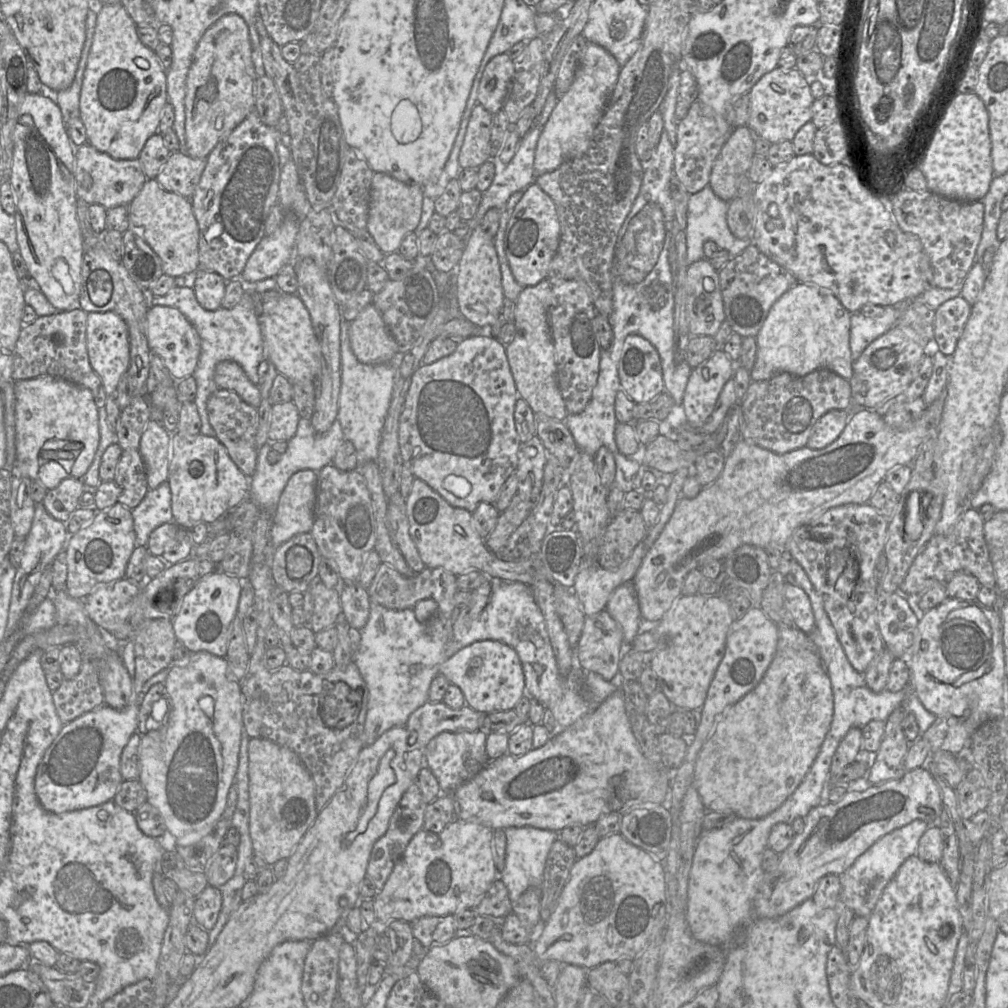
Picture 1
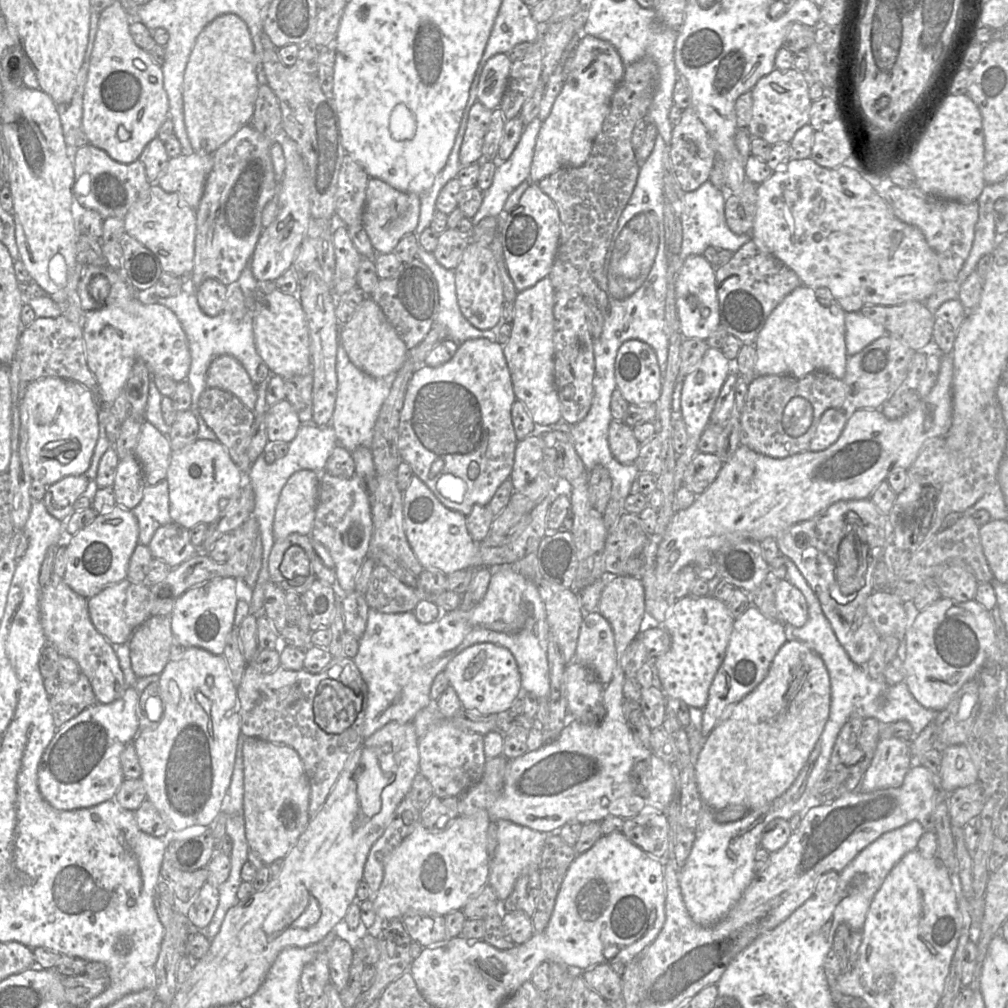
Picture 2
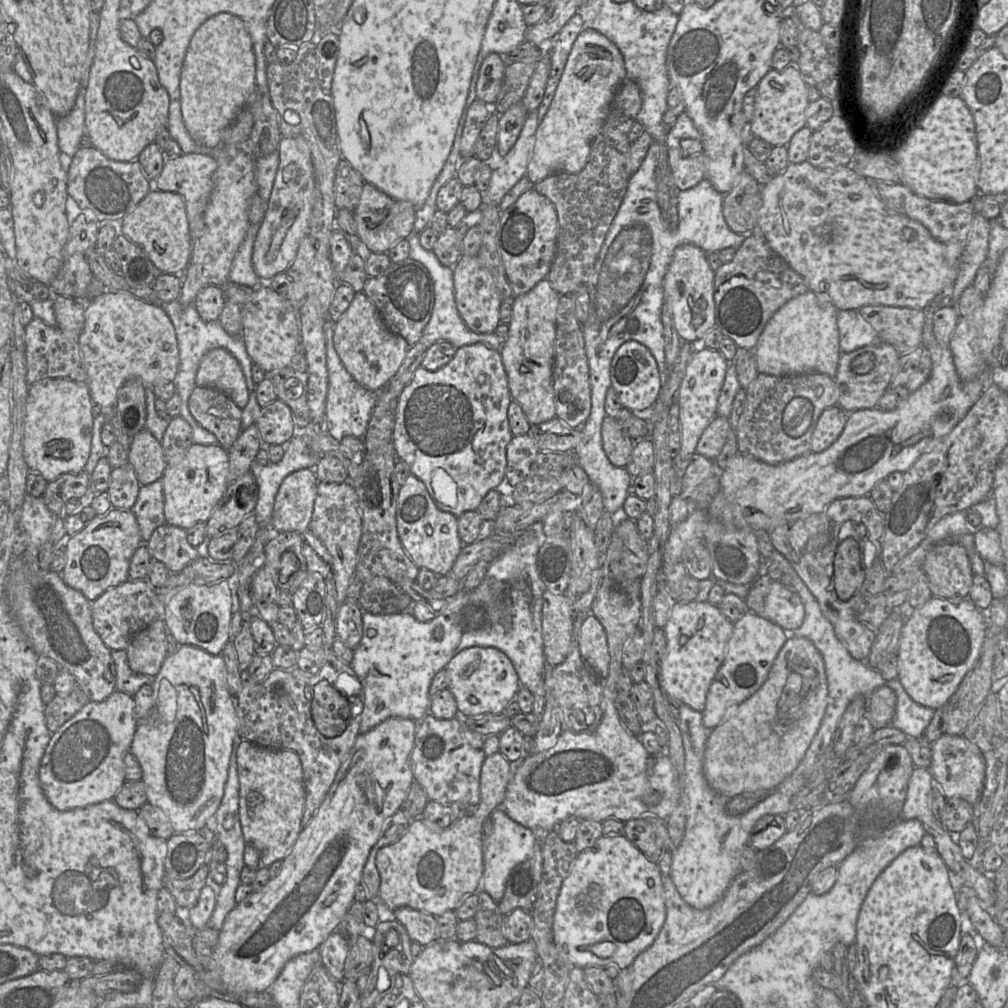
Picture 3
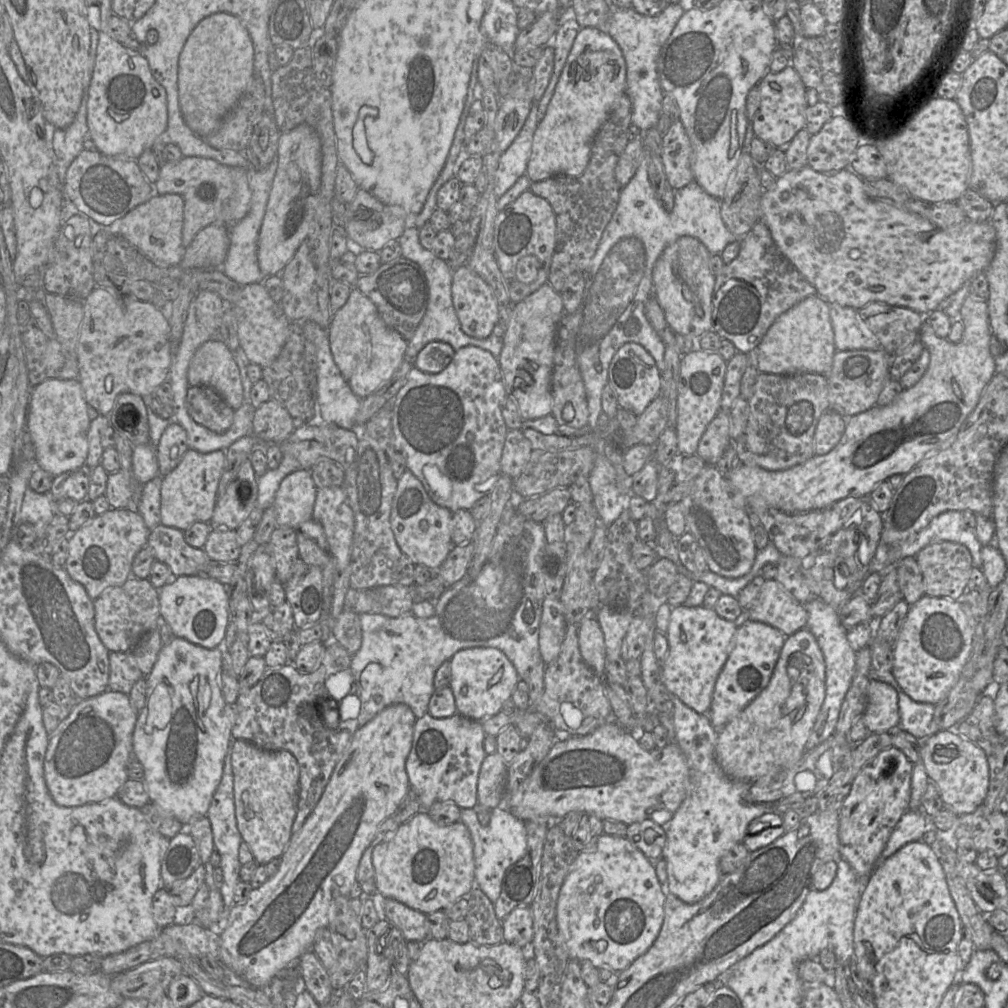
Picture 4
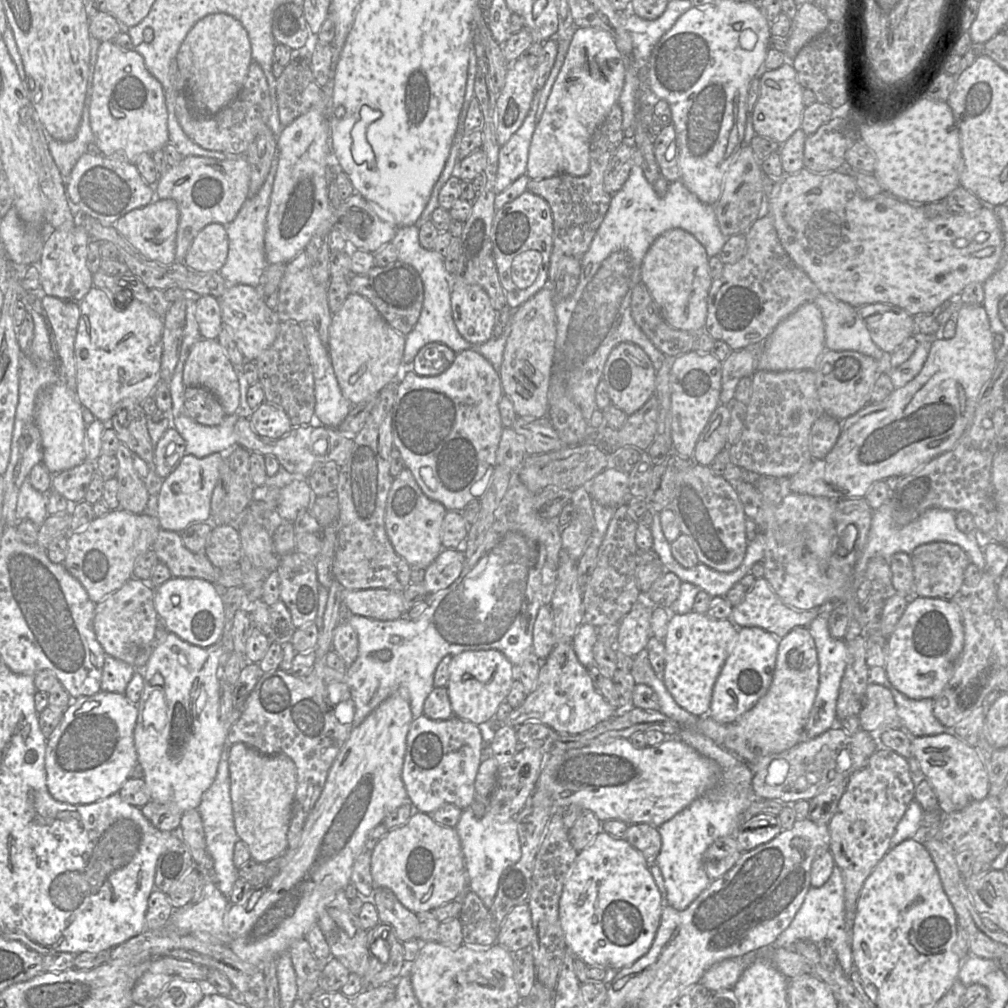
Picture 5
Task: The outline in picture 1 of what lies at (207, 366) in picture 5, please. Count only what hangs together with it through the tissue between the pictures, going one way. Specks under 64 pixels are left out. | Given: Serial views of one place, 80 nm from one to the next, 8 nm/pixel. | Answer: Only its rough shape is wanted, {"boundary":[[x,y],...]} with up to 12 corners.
{"boundary":[[234,361],[217,364],[218,389],[235,392],[247,404],[261,404],[254,385]]}

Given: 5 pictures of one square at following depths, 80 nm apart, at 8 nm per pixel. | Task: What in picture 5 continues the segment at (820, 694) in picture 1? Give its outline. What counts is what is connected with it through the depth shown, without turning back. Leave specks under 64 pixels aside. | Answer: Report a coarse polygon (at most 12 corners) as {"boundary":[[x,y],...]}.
{"boundary":[[808,627],[779,639],[772,683],[736,722],[760,755],[801,742],[819,684]]}

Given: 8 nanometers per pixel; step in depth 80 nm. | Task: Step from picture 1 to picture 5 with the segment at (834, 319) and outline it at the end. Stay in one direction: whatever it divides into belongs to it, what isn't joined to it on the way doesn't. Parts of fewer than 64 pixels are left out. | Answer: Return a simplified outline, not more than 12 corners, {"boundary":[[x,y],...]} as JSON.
{"boundary":[[810,302],[761,344],[757,369],[814,371],[825,350]]}

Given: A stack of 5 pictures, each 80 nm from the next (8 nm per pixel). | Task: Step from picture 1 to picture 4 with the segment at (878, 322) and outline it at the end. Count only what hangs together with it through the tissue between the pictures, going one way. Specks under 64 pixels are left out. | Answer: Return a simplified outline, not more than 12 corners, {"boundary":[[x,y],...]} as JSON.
{"boundary":[[829,305],[836,351],[881,348],[858,310]]}

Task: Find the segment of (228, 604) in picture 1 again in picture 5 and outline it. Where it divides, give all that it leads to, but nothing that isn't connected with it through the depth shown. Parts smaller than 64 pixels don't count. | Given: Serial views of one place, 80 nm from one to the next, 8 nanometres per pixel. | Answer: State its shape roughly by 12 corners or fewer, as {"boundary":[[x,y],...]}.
{"boundary":[[171,577],[153,588],[169,632],[199,647],[220,640],[214,584]]}

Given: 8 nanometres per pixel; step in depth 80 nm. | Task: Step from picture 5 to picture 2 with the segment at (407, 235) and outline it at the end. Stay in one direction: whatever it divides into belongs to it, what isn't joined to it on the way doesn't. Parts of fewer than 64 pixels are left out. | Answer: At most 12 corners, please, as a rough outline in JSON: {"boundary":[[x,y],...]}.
{"boundary":[[418,243],[417,258],[438,287],[434,324],[448,338],[464,342],[482,337],[462,315],[455,273],[441,266]]}

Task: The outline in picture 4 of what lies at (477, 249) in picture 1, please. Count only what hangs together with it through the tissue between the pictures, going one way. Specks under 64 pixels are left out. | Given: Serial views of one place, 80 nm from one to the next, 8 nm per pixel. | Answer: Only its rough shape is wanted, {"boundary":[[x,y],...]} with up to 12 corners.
{"boundary":[[468,265],[453,272],[465,334],[492,335],[500,305]]}

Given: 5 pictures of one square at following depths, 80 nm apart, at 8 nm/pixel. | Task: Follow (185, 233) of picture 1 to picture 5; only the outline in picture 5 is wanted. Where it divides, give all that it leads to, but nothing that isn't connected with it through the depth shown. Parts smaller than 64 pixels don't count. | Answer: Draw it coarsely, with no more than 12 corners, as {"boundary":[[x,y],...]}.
{"boundary":[[173,199],[134,209],[114,228],[144,258],[175,262]]}

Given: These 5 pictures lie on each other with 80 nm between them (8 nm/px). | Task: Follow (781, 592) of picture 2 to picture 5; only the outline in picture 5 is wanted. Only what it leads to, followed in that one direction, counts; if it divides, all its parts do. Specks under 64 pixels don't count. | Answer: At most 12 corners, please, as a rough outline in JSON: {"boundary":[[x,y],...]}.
{"boundary":[[763,577],[728,619],[783,638],[808,627],[819,608],[785,604]]}

